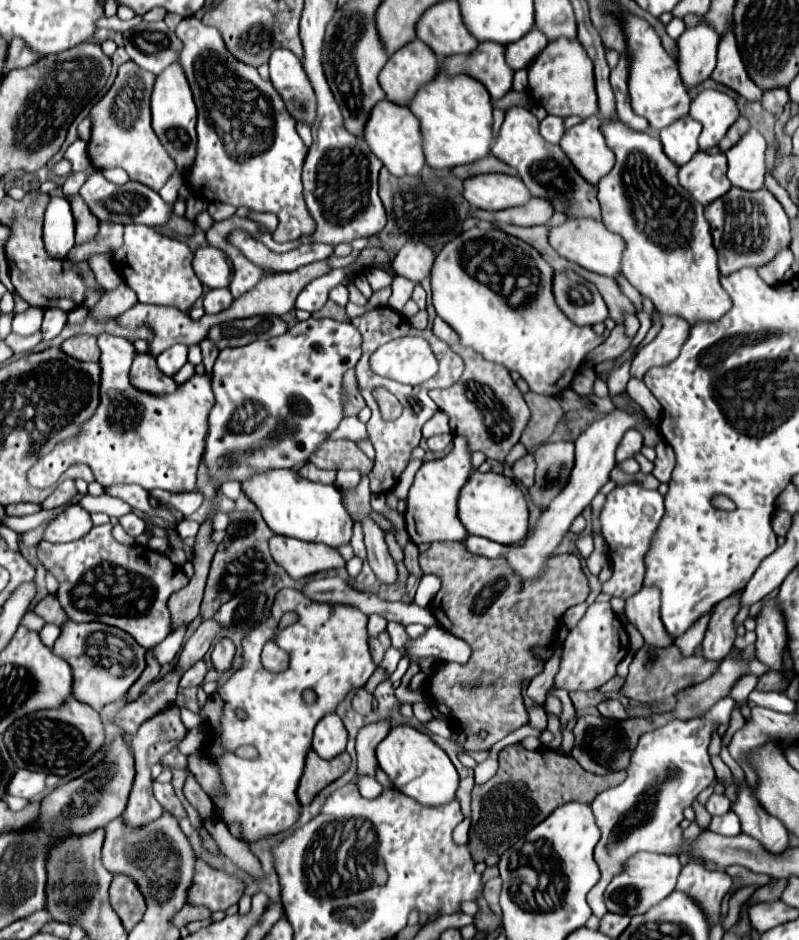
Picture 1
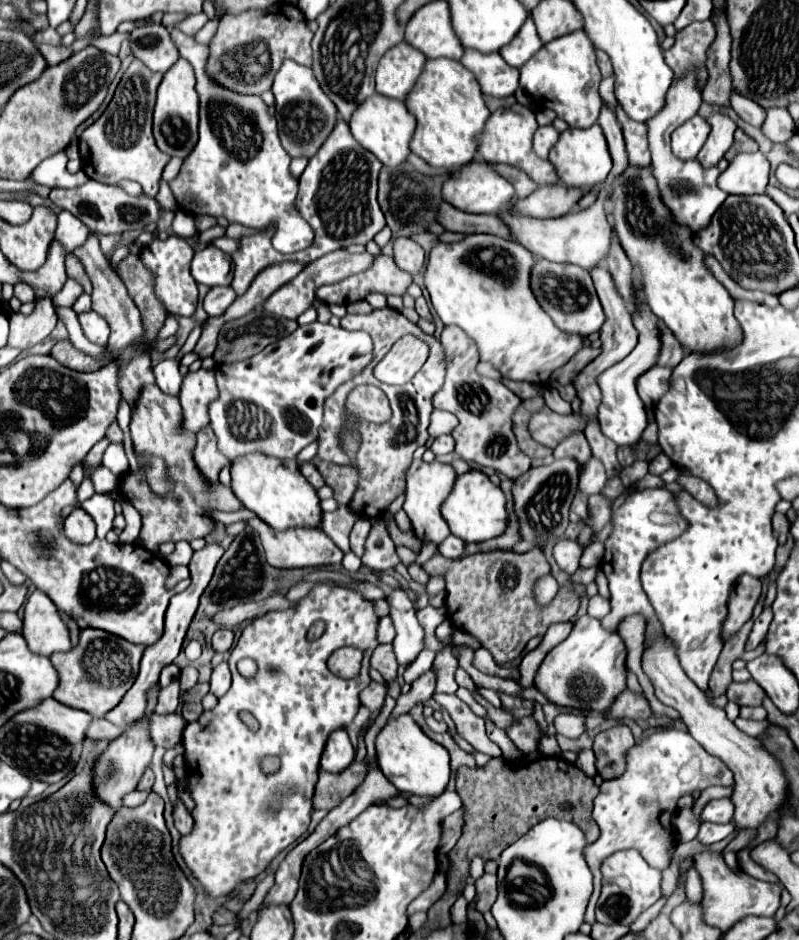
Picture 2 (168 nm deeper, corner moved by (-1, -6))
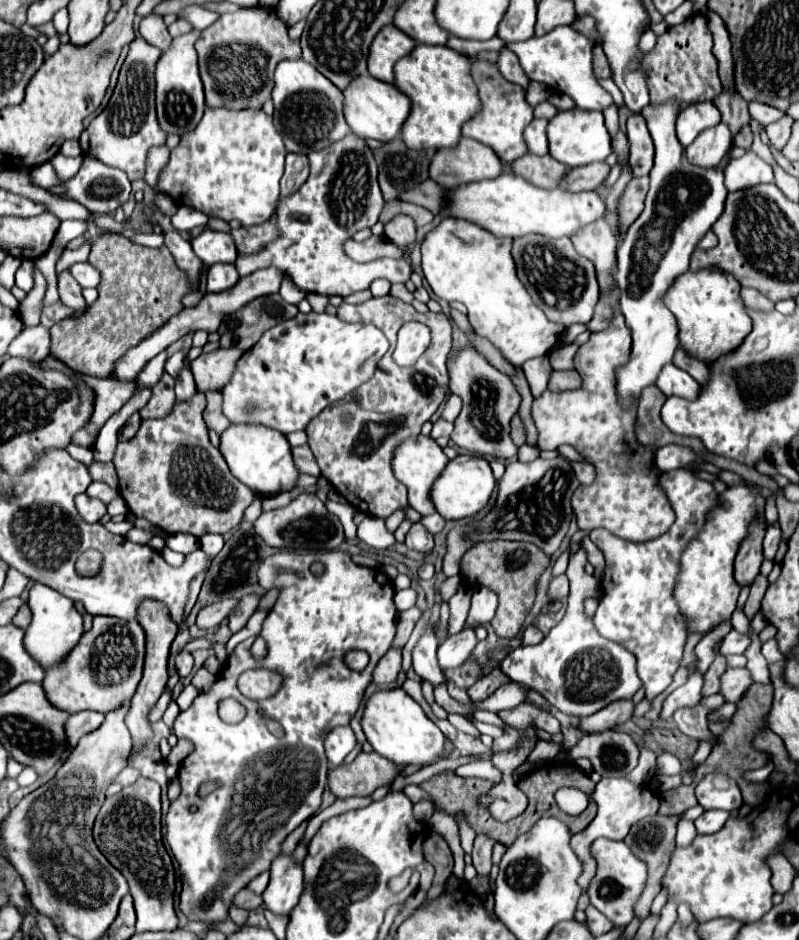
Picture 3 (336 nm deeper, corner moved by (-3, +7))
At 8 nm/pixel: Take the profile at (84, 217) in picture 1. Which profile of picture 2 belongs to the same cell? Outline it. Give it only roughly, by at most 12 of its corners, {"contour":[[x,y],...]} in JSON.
{"contour":[[89,232],[73,256],[111,328],[119,388],[135,404],[155,382],[141,312]]}

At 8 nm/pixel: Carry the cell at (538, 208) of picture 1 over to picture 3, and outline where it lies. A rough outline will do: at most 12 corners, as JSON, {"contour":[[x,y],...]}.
{"contour":[[605,161],[569,169],[559,187],[593,191],[609,177]]}

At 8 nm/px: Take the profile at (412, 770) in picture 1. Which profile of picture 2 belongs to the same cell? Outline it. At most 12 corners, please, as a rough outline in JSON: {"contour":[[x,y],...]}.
{"contour":[[403,714],[375,740],[387,780],[437,798],[449,752]]}

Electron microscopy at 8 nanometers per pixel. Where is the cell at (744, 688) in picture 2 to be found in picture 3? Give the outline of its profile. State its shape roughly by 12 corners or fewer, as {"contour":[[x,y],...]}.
{"contour":[[727,669],[721,675],[721,695],[737,703],[753,685],[747,669]]}

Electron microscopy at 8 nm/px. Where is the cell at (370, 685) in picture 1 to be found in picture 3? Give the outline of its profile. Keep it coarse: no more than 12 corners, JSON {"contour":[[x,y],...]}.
{"contour":[[419,607],[399,613],[397,647],[407,643],[415,623],[423,617]]}

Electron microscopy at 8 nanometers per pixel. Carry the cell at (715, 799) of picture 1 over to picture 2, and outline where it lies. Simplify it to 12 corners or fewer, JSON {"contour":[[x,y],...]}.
{"contour":[[729,798],[711,800],[701,818],[731,822],[735,806]]}

